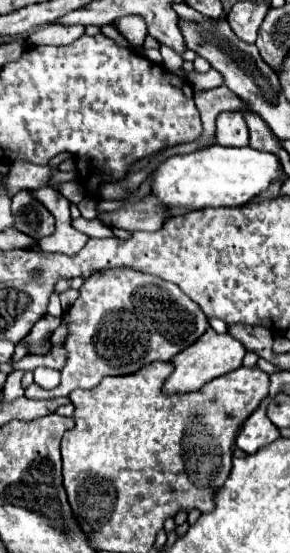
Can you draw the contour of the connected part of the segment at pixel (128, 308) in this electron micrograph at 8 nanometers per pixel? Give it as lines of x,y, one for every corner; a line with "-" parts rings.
109,269
89,277
63,319
69,333
63,343
67,361
61,369
61,385
45,390
33,383
25,389
29,399
53,399
75,389
93,389
107,375
129,375
153,361
171,361
211,327
201,307
177,285
129,269

